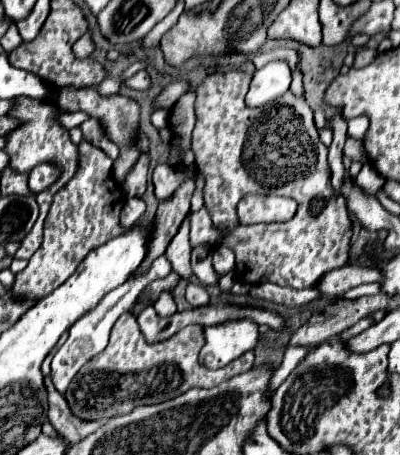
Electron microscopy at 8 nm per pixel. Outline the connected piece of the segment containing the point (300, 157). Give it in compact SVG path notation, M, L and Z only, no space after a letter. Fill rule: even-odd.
M228 71L208 77L196 89L198 121L192 133L192 151L198 169L206 177L206 209L210 211L214 225L230 231L228 237L224 237L224 245L236 253L234 277L238 281L244 281L248 285L276 283L282 287L308 289L316 285L328 271L340 269L348 263L352 221L348 217L348 211L344 209L344 197L340 197L340 193L336 193L330 183L330 167L326 161L328 149L318 137L312 109L308 107L304 97L296 97L292 95L292 91L286 91L270 105L252 109L244 101L250 87L250 77L252 75L244 71ZM248 193L270 193L296 199L296 217L286 223L276 223L276 231L262 231L262 227L258 225L250 225L250 229L236 229L236 205Z

